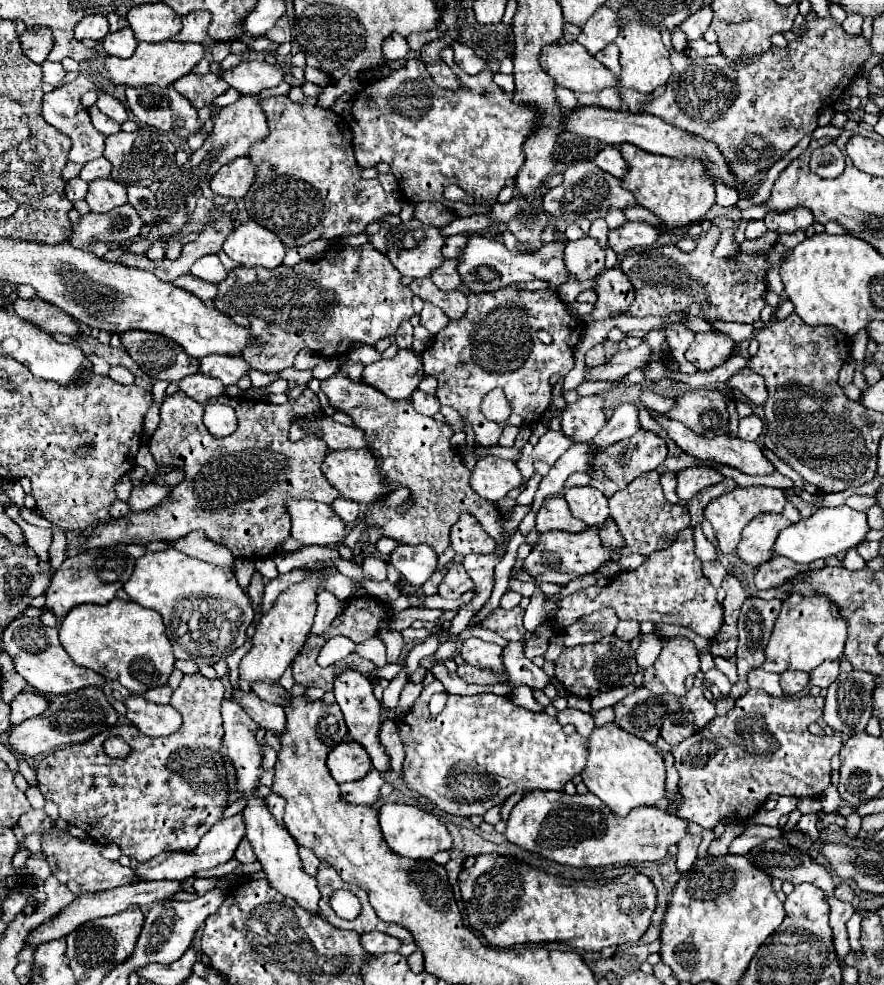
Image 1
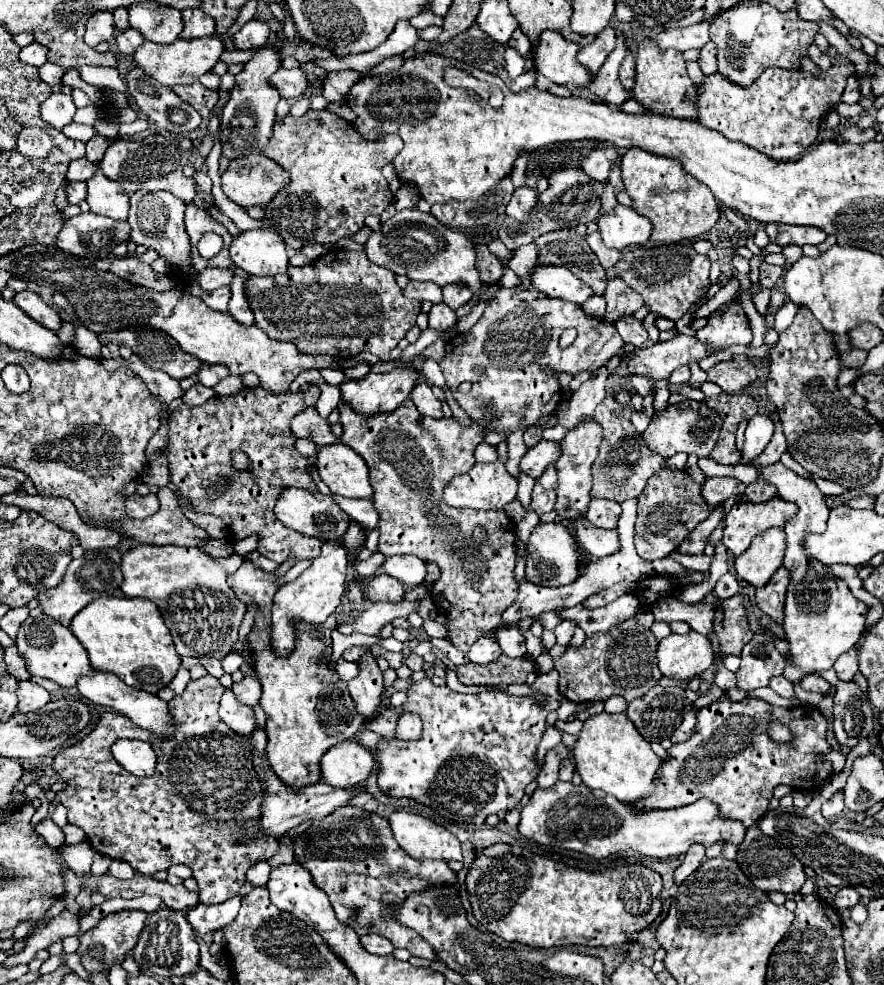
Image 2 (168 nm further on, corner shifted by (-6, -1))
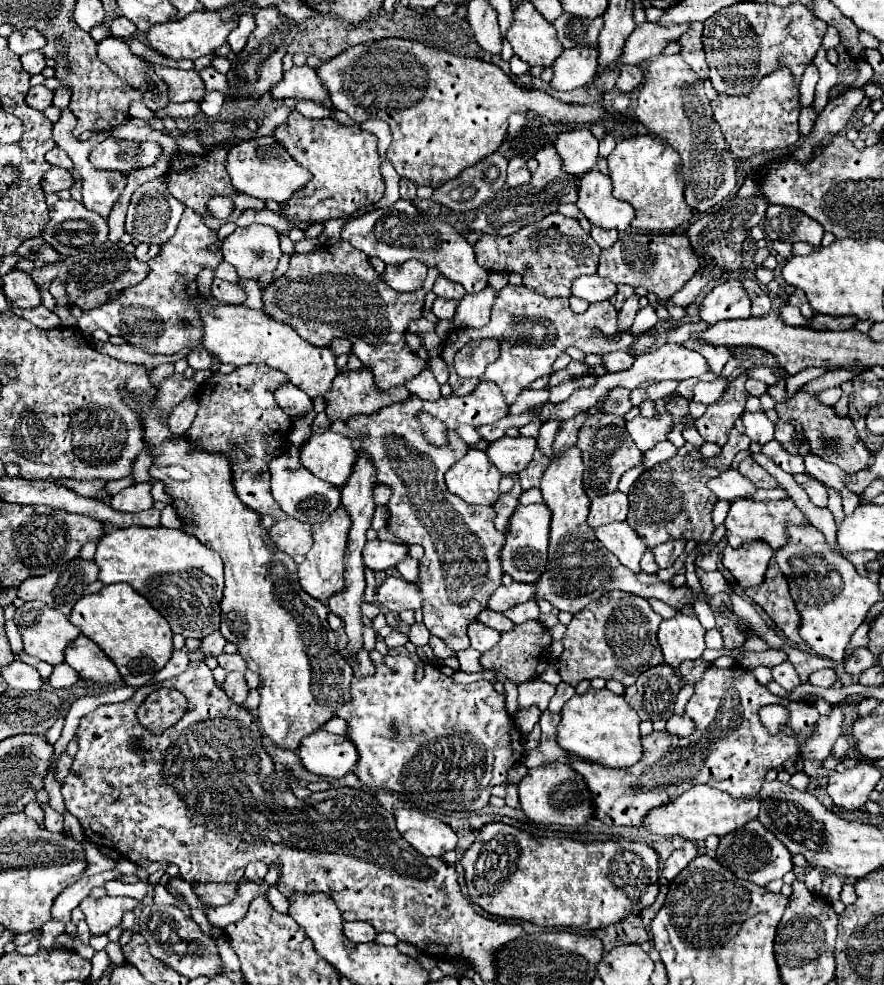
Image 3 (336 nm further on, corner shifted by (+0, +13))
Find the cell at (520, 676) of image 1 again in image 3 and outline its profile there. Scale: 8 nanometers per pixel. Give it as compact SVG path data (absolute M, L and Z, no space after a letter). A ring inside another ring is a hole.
M491 609L481 611L479 617L477 617L477 621L485 623L485 625L489 625L493 629L497 629L499 633L505 633L505 631L511 631L513 629L513 623L503 613L497 613L497 611L491 611Z

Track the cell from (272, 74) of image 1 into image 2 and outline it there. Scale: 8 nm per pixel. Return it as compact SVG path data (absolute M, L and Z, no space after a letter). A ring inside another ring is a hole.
M279 67L279 71L275 71L275 75L271 75L271 85L279 91L281 97L291 99L291 97L301 97L307 91L309 79L303 69Z

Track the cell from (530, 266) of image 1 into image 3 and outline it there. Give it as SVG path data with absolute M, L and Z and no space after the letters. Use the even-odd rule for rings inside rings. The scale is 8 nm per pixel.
M587 275L587 277L577 277L573 281L571 291L575 297L585 299L589 303L603 303L603 301L609 301L617 293L617 285L605 277Z

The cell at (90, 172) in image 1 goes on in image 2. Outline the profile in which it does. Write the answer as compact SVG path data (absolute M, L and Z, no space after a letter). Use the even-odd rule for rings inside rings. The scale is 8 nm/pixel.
M75 159L69 163L67 181L87 181L87 179L91 179L91 175L95 175L95 171L99 171L99 165L91 163L87 159Z

